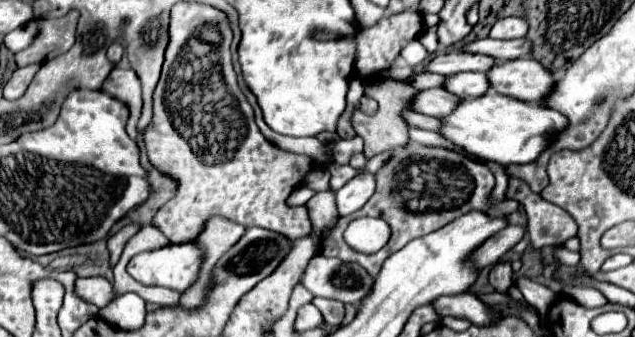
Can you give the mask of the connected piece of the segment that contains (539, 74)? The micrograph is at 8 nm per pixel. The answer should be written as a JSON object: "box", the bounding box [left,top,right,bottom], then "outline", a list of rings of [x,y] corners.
{"box":[488,59,556,103],"outline":[[[536,59],[498,63],[498,67],[492,67],[488,77],[494,91],[528,103],[542,103],[556,85],[552,71]]]}

